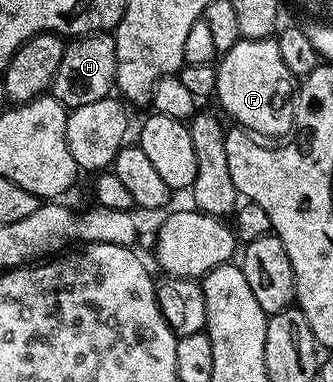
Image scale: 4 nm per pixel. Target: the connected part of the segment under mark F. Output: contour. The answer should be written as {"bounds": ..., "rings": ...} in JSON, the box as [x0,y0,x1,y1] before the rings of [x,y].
{"bounds":[215,37,299,137],"rings":[[[270,37],[267,39],[243,39],[231,45],[231,49],[224,52],[220,56],[219,62],[216,64],[217,68],[217,94],[215,96],[216,102],[221,102],[221,107],[234,119],[238,128],[244,129],[254,136],[265,137],[261,135],[285,135],[288,136],[295,127],[295,92],[299,86],[298,80],[291,73],[291,69],[287,69],[287,65],[283,65],[283,57],[279,57],[279,45],[276,38]]]}

